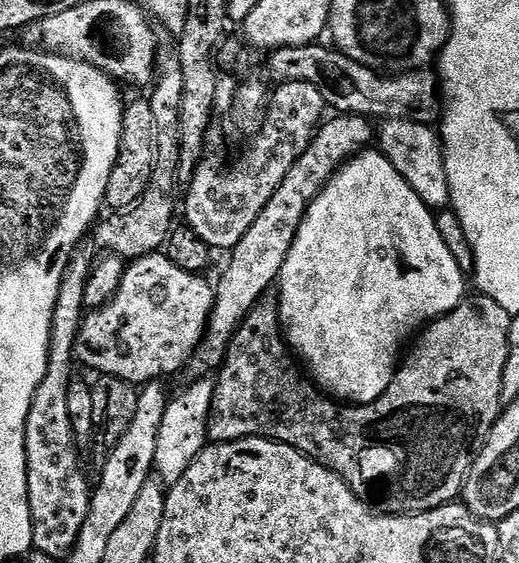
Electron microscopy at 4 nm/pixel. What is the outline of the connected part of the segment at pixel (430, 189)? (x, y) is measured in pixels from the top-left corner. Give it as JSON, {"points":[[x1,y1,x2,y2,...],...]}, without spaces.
{"points":[[384,121,377,129,377,149,385,155,385,159,389,159,389,163,393,163,393,167,397,167,401,179,405,179,405,183,417,191,431,210,446,210,451,205,443,138,432,126,412,121]]}

